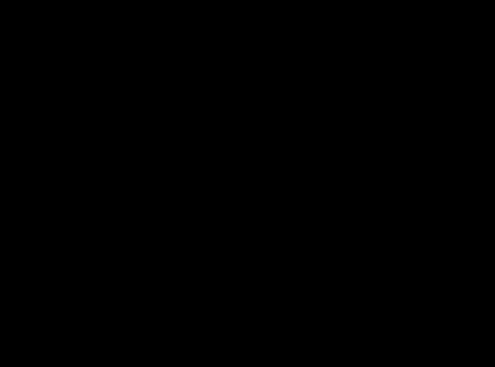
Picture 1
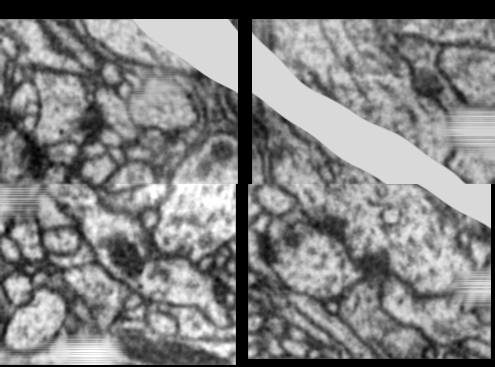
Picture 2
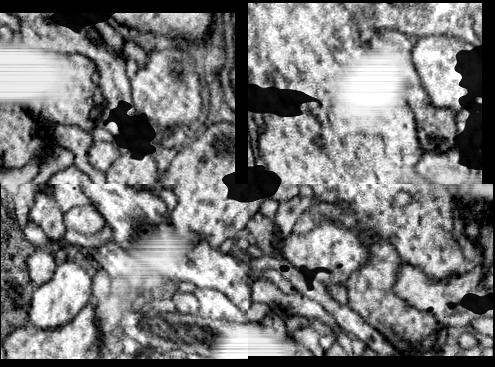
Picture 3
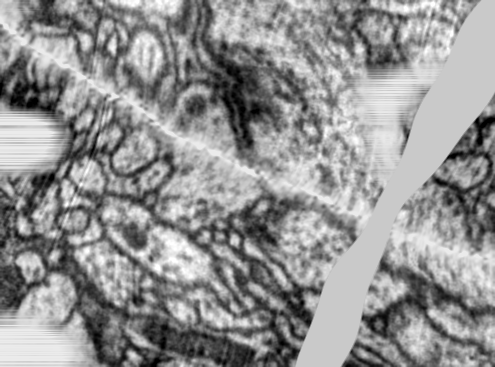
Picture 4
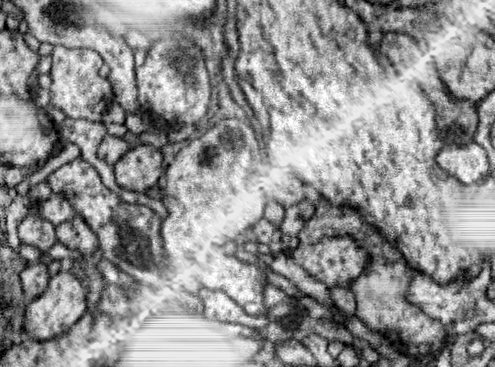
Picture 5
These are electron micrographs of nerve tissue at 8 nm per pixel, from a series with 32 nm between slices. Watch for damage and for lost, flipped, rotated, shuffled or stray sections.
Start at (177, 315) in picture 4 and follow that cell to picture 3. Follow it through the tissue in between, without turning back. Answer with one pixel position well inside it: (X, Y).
(188, 305)

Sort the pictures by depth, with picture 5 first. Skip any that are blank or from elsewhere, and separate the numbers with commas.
5, 3, 2, 4

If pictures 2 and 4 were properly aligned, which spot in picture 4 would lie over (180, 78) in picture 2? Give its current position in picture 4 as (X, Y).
(159, 18)

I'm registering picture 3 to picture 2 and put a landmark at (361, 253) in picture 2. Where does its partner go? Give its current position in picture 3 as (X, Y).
(371, 238)

